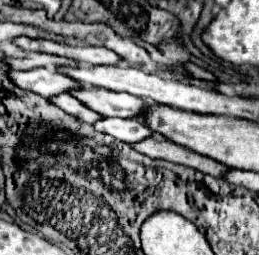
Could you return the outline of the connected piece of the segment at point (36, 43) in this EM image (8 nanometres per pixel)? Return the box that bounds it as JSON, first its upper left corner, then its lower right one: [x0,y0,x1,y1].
[16,37,124,65]

